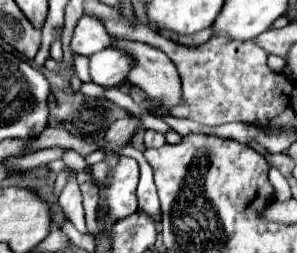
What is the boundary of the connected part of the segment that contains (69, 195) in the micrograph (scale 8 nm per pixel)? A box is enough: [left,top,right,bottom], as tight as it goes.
[59,176,87,234]

